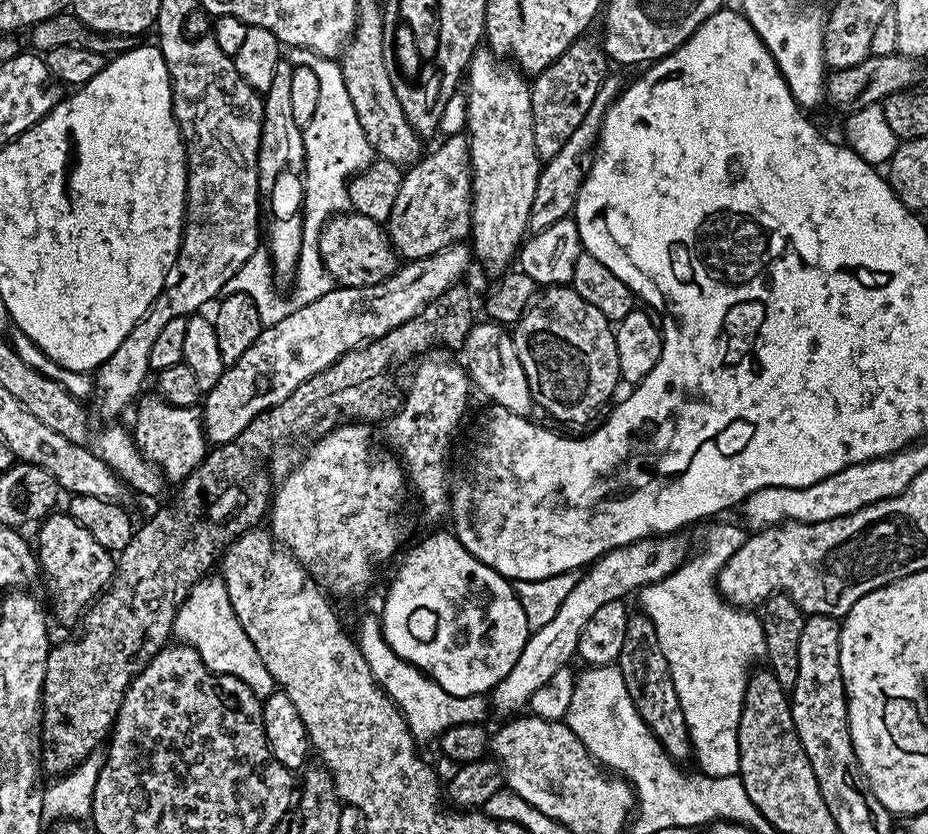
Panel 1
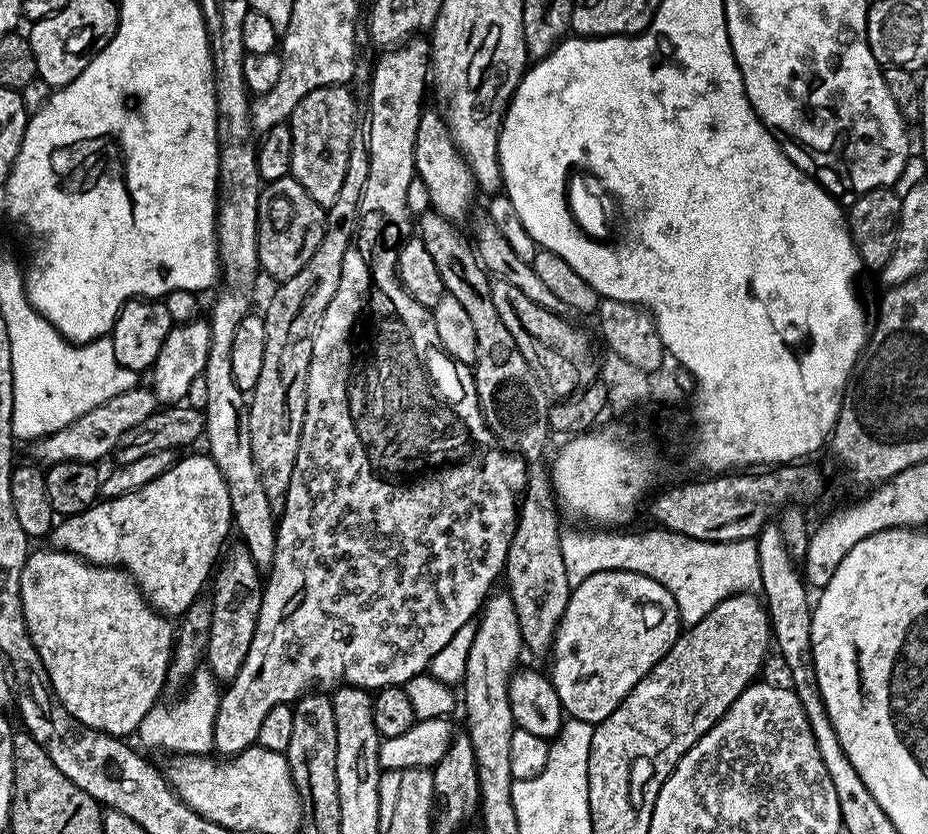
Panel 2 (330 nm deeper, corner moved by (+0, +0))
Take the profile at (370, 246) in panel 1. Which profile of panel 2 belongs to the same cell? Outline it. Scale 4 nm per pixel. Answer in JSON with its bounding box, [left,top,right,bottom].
[258,175,326,282]

